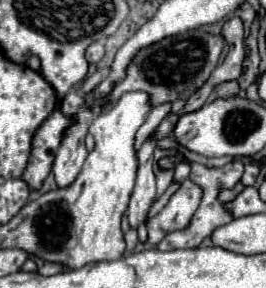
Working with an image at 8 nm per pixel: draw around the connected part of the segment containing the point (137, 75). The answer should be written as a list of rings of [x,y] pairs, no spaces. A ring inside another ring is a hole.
[[[195,29],[195,31],[187,31],[187,33],[181,33],[181,35],[167,37],[159,43],[155,43],[155,45],[141,49],[137,53],[137,57],[131,61],[125,81],[115,85],[115,89],[111,91],[107,109],[123,93],[137,91],[137,89],[151,93],[153,105],[161,105],[161,103],[175,101],[175,99],[189,99],[189,95],[193,95],[209,79],[211,71],[217,67],[223,45],[225,45],[223,35],[213,35],[213,33]],[[195,43],[197,43],[197,47],[193,47]]]

